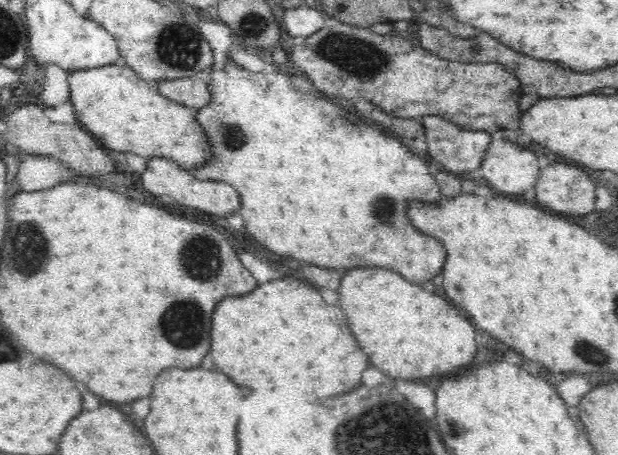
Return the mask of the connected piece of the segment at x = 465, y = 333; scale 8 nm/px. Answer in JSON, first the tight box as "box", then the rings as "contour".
{"box":[337,266,477,378],"contour":[[[373,266],[353,268],[347,274],[342,272],[337,292],[357,344],[369,362],[391,378],[445,376],[471,364],[477,354],[473,324],[452,303],[409,282],[398,272]]]}

